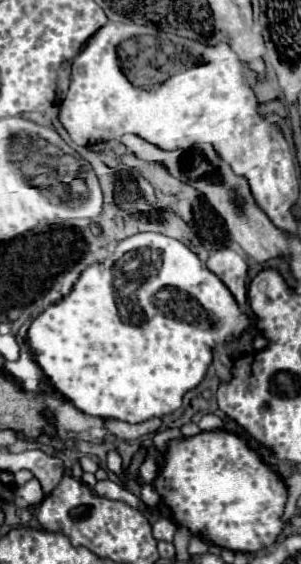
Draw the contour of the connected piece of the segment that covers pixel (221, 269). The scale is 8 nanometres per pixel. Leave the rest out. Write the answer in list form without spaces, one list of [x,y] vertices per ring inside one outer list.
[[[223,247],[209,255],[207,267],[229,287],[237,303],[247,309],[247,275],[249,263],[245,255],[233,247]]]

